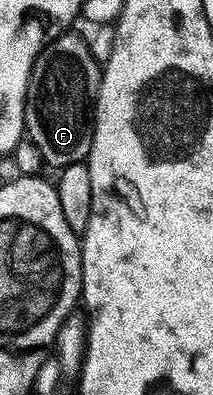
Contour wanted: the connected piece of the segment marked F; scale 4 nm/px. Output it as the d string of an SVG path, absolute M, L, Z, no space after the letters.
M66 31L56 37L37 57L31 71L25 100L25 133L28 140L38 148L46 166L64 167L84 162L91 151L93 142L93 106L97 103L97 92L101 86L102 66L93 58L89 45L74 31Z

